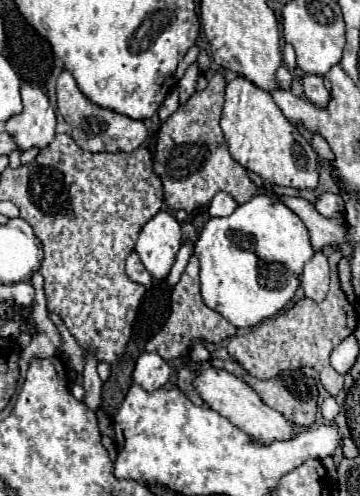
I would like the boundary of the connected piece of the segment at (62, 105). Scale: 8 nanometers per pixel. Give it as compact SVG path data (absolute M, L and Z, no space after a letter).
M62 71L56 83L56 95L58 95L58 111L62 113L64 121L70 121L70 137L86 151L98 153L98 151L134 151L142 145L142 141L148 137L148 129L144 121L130 119L122 113L116 113L112 109L98 107L92 103L76 85L76 79L70 71Z

